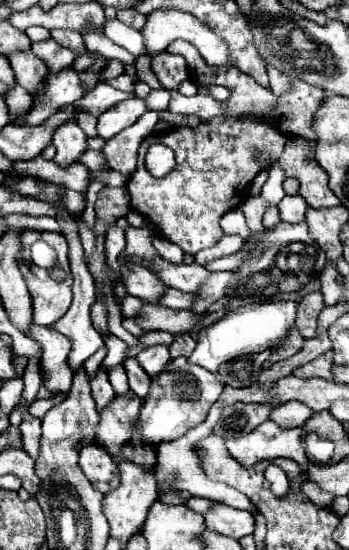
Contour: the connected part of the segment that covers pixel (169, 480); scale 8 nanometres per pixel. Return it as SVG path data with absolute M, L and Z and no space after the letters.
M211 409L211 413L207 415L207 419L205 419L201 425L197 425L197 427L191 429L191 431L187 431L187 433L185 433L183 437L179 437L179 439L173 439L173 441L167 441L167 443L161 443L161 445L159 445L159 449L157 449L157 467L155 467L155 477L157 477L157 481L159 481L159 491L173 491L173 489L177 489L177 491L189 491L191 495L201 495L201 497L207 497L207 499L211 499L211 501L219 501L219 503L231 505L231 507L235 507L235 509L253 511L255 505L253 505L243 493L231 489L229 485L209 481L207 475L203 473L201 465L199 465L199 455L193 451L193 443L213 433L213 427L215 427L215 423L217 423L217 421L213 421L213 419L215 419L215 415L213 415L213 409Z

